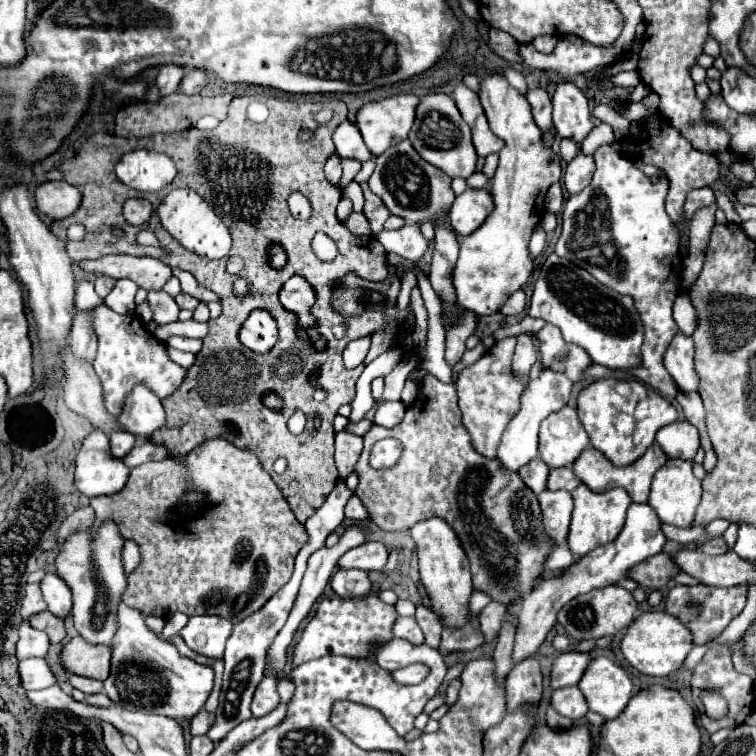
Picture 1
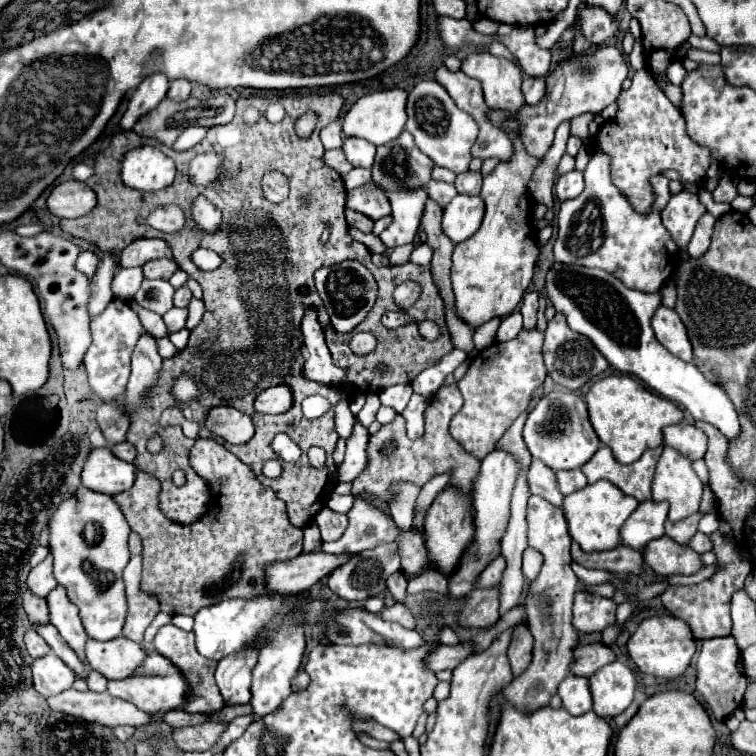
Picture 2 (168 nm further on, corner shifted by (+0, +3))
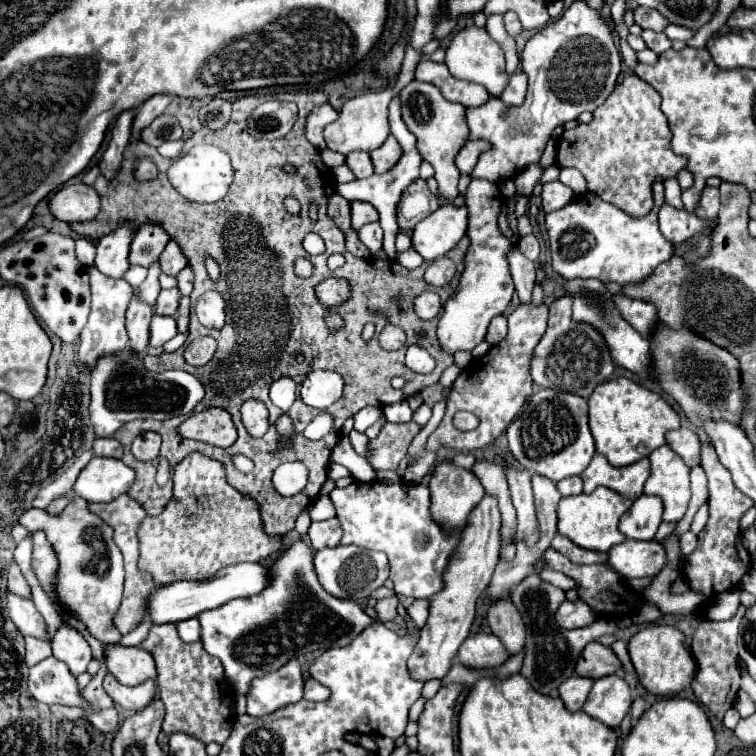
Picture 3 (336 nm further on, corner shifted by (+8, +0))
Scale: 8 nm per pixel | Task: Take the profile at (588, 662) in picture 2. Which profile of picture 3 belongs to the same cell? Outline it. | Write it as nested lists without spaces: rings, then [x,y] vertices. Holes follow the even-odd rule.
[[[594,641],[588,643],[580,653],[580,659],[576,663],[576,673],[582,677],[600,679],[604,675],[614,675],[620,667],[622,663],[610,647]]]

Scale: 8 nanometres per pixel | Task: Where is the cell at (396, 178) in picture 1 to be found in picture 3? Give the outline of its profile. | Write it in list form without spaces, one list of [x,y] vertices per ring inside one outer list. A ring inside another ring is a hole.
[[[390,135],[378,149],[370,151],[370,157],[372,157],[372,163],[374,163],[374,171],[376,173],[388,171],[400,159],[400,155],[402,155],[402,149],[400,149],[396,137]]]

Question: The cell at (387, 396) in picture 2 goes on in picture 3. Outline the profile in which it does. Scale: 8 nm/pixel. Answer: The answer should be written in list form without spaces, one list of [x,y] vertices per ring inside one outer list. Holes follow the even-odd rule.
[[[408,401],[386,405],[382,409],[382,413],[384,413],[386,421],[390,421],[390,423],[410,423],[412,421],[412,409],[408,407]]]

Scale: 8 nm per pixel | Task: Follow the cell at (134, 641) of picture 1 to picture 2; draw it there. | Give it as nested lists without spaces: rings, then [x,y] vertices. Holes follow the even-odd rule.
[[[146,648],[144,664],[136,668],[136,672],[124,680],[110,680],[108,692],[116,698],[132,702],[134,706],[138,706],[140,710],[148,714],[164,714],[164,712],[182,708],[188,702],[190,688],[188,688],[188,680],[184,678],[184,674],[166,656],[160,656],[156,650]]]

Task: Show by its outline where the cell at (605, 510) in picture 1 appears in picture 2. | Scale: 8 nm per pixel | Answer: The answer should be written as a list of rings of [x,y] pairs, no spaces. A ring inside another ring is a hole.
[[[596,482],[588,484],[586,488],[568,494],[564,498],[564,514],[568,518],[568,532],[574,542],[584,548],[584,552],[594,550],[608,550],[620,546],[620,526],[630,516],[632,510],[636,510],[640,502],[634,496],[626,496],[620,488],[616,488],[610,482]]]

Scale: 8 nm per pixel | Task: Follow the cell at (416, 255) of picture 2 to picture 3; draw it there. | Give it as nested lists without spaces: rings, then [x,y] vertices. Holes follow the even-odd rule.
[[[442,205],[414,227],[412,247],[424,257],[424,261],[434,261],[446,255],[464,237],[466,227],[466,207]]]

